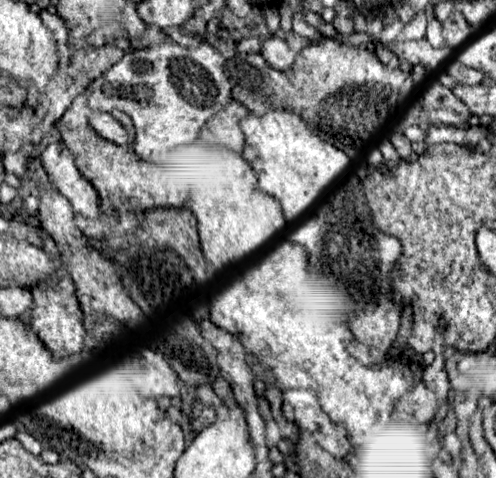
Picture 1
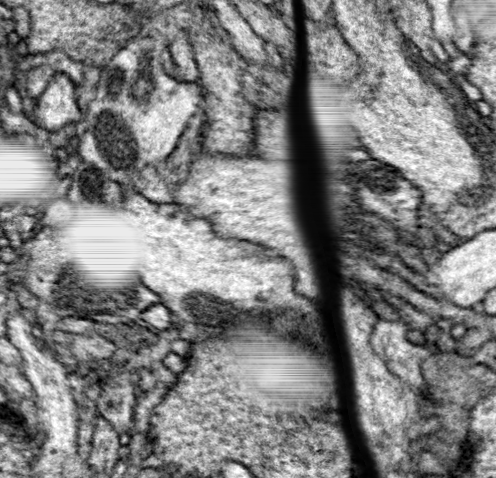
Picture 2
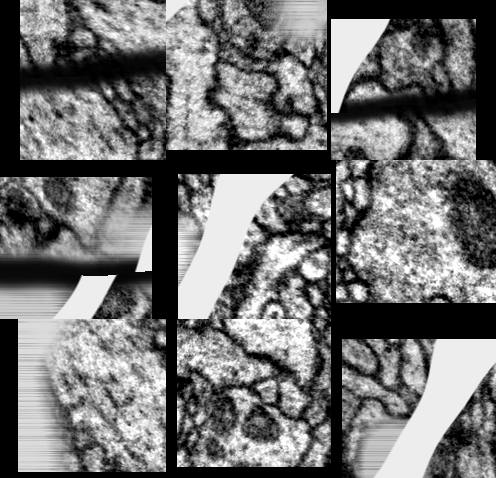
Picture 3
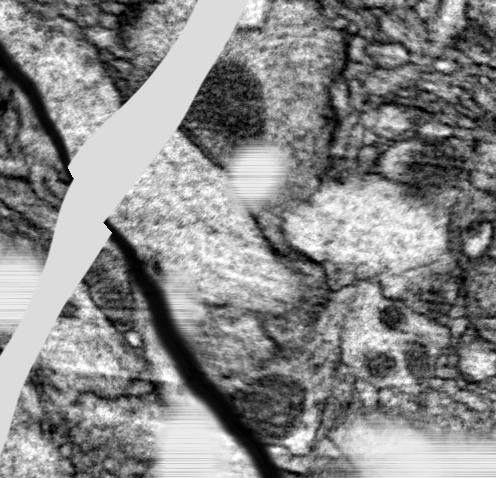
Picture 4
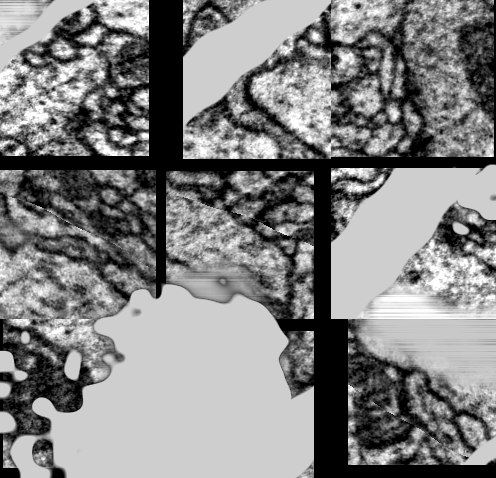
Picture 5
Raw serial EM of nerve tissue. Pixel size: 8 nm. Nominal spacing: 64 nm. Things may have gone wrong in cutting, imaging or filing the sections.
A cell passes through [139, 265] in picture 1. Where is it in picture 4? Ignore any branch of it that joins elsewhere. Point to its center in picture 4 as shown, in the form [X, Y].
[235, 341]

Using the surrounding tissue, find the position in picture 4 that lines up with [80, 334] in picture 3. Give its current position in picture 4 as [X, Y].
[75, 139]

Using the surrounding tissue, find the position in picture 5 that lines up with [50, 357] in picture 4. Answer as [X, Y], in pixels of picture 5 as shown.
[454, 256]

